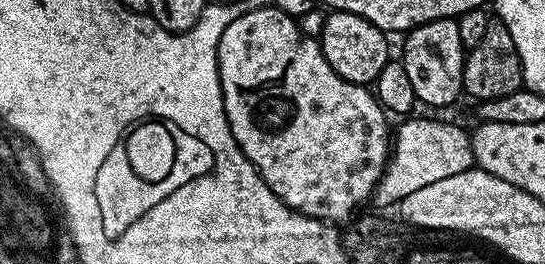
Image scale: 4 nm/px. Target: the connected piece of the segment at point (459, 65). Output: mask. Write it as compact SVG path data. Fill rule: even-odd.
M452 17L428 21L408 30L403 64L422 106L449 105L457 96L462 96L461 76L466 56L466 47L459 39L459 27Z

